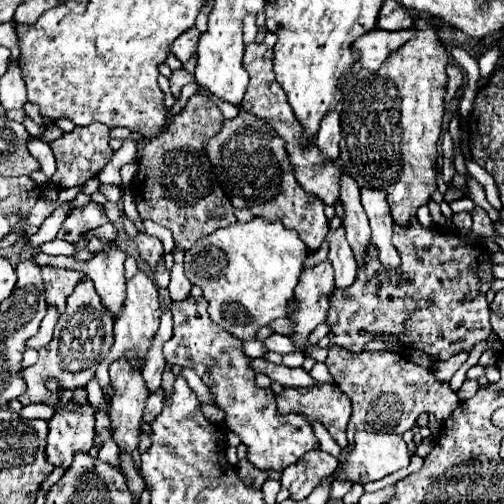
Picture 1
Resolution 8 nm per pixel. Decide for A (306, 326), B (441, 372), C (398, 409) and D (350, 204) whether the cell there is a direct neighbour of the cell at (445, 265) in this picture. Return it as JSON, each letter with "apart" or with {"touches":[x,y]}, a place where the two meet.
{"A":{"touches":[329,305]},"B":{"touches":[451,357]},"C":{"touches":[348,350]},"D":{"touches":[364,257]}}

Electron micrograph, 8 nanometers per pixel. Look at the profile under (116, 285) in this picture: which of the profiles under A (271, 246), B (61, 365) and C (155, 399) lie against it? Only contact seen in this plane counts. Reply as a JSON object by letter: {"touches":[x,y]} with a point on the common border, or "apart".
{"A":"apart","B":{"touches":[99,296]},"C":"apart"}

